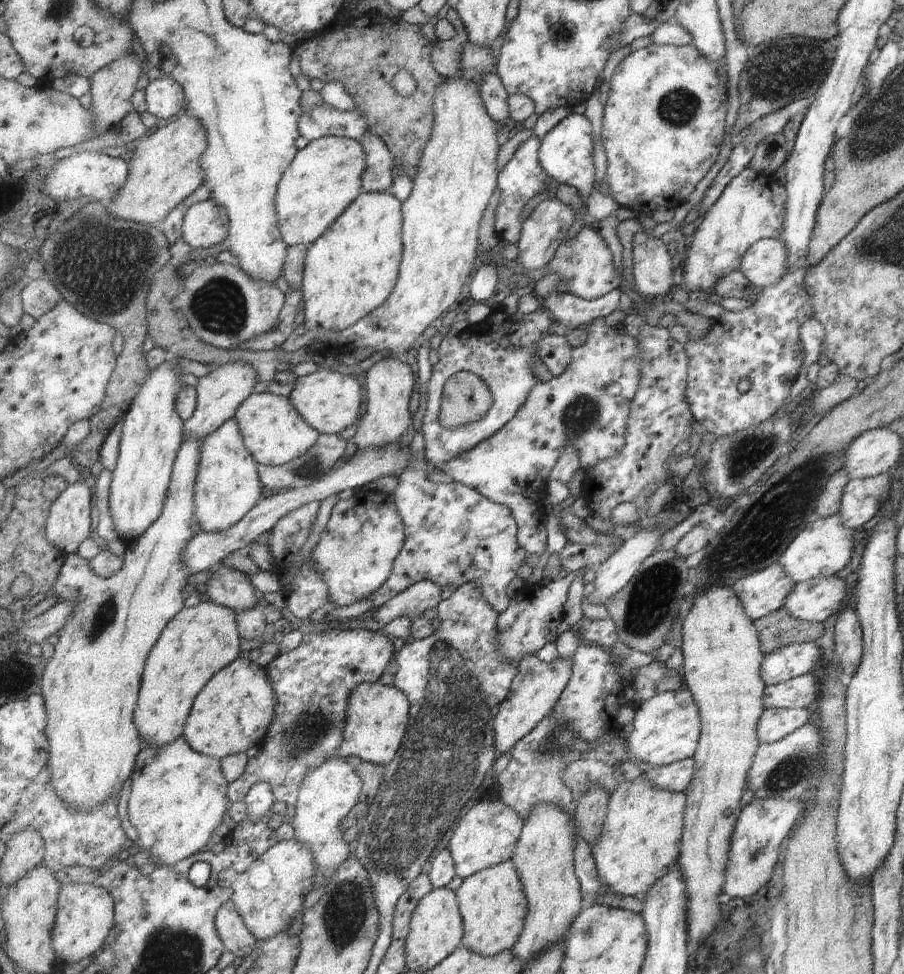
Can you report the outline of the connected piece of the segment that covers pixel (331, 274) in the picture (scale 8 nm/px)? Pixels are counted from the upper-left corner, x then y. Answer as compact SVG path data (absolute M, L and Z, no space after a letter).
M363 191L359 198L332 224L332 227L312 244L304 268L304 314L305 331L319 328L342 331L373 314L395 290L400 279L400 266L404 259L404 212L403 203L388 193Z

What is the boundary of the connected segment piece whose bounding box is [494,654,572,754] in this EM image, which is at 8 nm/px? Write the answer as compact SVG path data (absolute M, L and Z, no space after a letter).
M526 654L519 662L519 672L512 682L512 694L501 703L494 728L496 729L497 746L499 754L514 746L529 733L532 733L545 718L554 711L561 695L565 692L572 677L572 661L559 658L546 663L537 655Z

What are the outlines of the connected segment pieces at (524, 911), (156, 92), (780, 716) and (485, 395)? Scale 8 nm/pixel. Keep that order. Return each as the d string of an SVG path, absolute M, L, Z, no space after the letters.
M513 860L466 878L456 890L456 895L465 923L462 946L488 957L512 950L524 931L528 916L528 897Z
M162 78L151 82L144 92L146 108L156 118L169 120L181 115L187 109L187 98L184 88L173 78Z
M766 708L757 723L756 739L762 743L780 741L814 717L813 708Z
M461 371L445 383L440 421L445 428L463 426L485 418L494 401L488 384L471 371Z

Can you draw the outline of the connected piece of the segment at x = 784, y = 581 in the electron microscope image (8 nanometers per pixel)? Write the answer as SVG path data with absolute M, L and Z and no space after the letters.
M775 562L740 578L732 587L744 604L748 617L755 622L770 612L784 606L784 598L789 594L791 582L779 563Z

